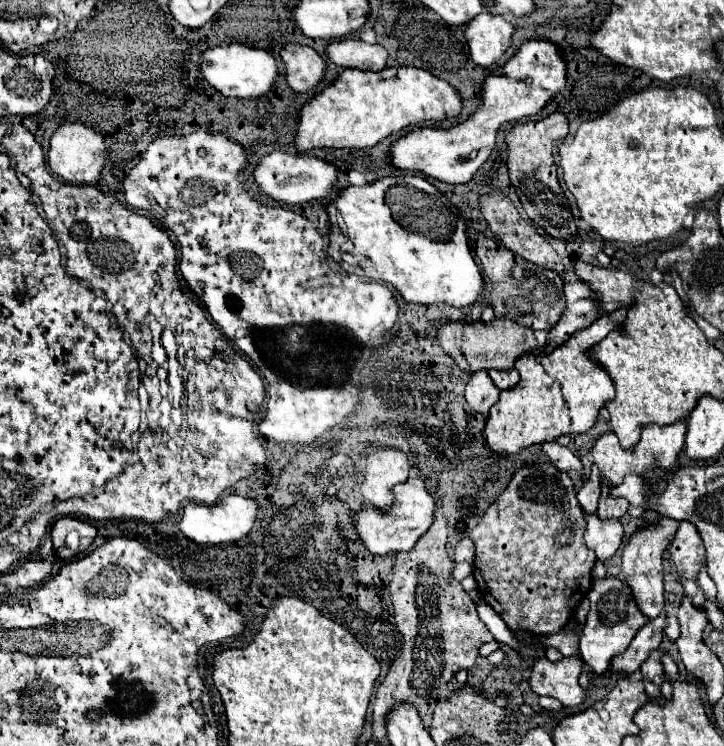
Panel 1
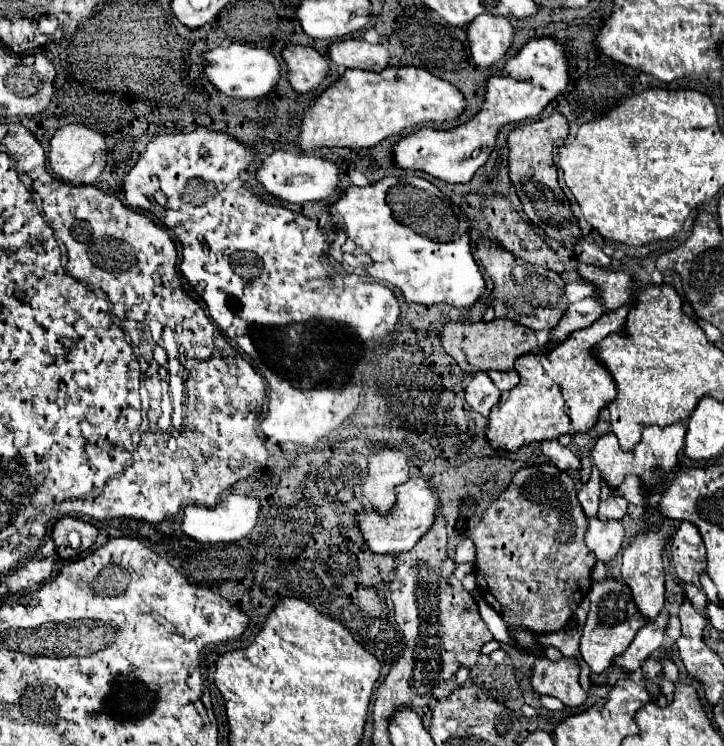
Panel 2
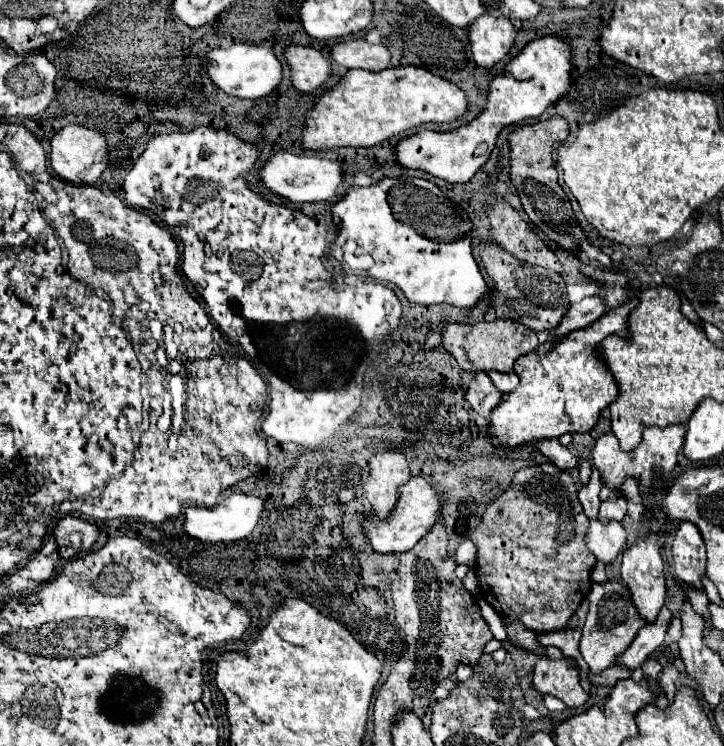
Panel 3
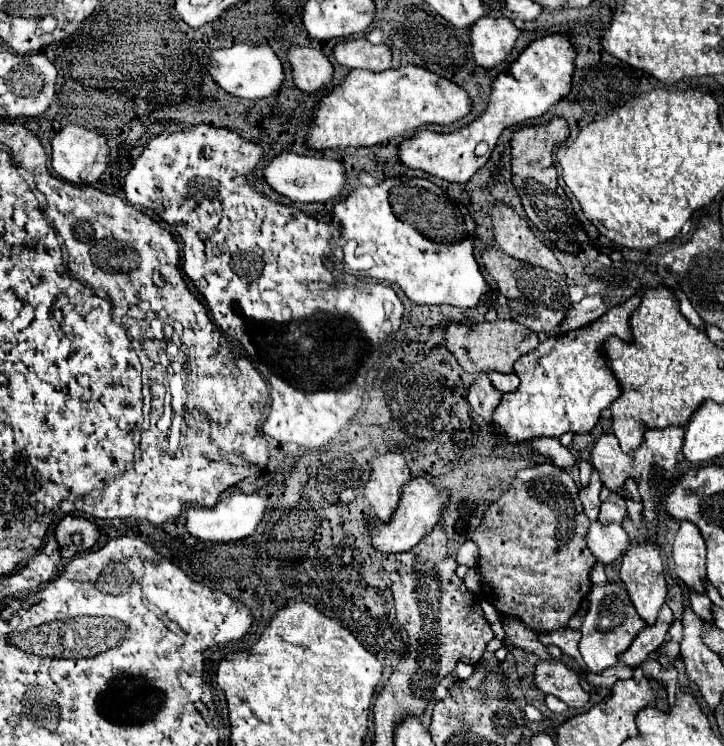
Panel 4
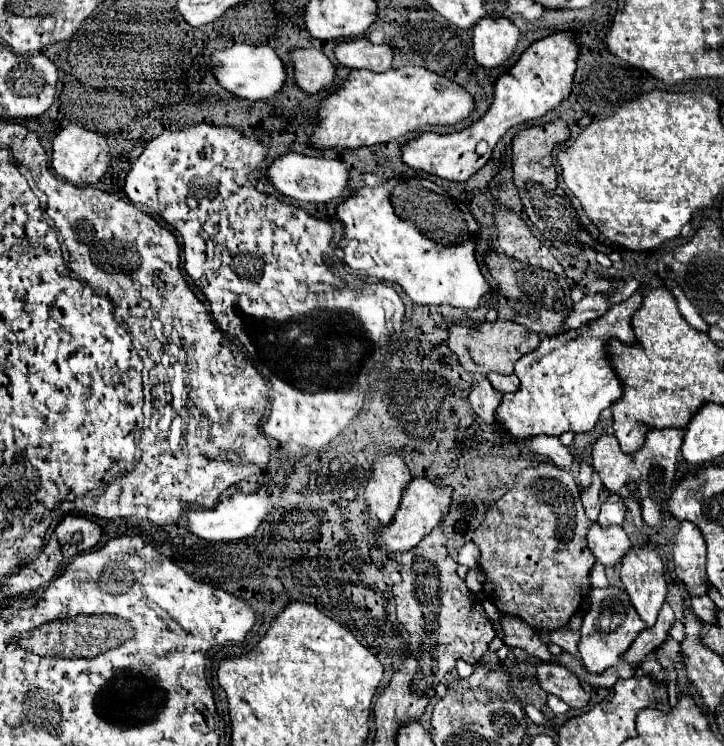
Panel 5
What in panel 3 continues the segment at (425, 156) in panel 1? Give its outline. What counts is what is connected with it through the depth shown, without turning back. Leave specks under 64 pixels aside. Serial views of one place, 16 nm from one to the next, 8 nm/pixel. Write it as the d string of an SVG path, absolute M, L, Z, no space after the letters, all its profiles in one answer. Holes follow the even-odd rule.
M554 36L530 40L516 58L512 58L506 68L496 74L488 84L488 100L484 110L468 124L450 130L450 132L434 132L434 130L418 130L416 134L402 138L394 152L396 162L402 168L422 170L430 176L454 182L468 182L478 168L482 168L496 144L500 130L508 124L518 124L524 118L540 116L550 104L554 104L560 96L564 96L570 88L570 68L572 68L572 50L570 46ZM478 146L486 146L486 152L474 154Z

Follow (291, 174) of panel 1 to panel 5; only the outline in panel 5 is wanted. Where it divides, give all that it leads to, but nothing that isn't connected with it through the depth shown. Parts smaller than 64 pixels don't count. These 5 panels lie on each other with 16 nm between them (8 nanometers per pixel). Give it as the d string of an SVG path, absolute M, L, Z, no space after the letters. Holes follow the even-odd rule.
M282 154L266 168L268 182L284 196L298 202L330 202L334 198L342 198L348 184L348 170L340 160L314 158L304 154Z

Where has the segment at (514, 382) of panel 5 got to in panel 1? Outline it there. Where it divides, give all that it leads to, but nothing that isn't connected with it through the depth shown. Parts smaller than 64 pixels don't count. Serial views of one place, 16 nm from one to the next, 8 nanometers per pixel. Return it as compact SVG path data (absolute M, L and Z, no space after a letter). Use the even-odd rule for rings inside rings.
M510 368L510 370L490 370L488 372L490 378L494 380L494 384L504 390L504 388L512 388L512 384L518 382L518 370L516 368Z

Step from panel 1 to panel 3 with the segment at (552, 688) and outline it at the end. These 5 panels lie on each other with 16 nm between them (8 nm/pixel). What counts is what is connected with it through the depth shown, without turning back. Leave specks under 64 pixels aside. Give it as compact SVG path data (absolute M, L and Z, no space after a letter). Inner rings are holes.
M538 658L534 666L532 686L540 694L556 696L566 706L578 708L588 700L588 694L582 690L578 682L578 674L580 670L572 658L562 658L562 660Z

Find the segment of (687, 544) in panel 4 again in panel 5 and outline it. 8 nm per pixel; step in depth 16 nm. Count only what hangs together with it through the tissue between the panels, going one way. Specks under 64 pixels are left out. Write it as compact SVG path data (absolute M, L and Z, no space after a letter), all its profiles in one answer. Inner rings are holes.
M682 522L672 556L674 572L684 582L688 594L706 594L706 544L702 532L692 522Z

